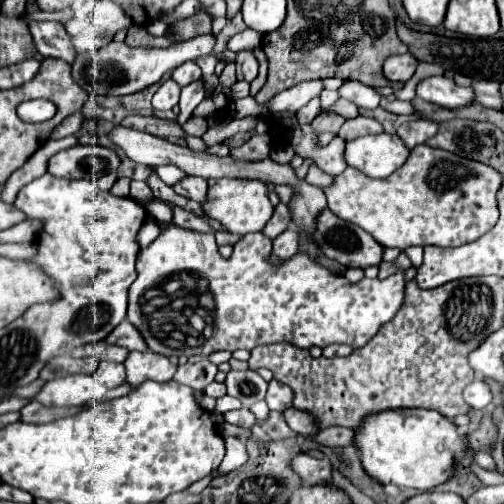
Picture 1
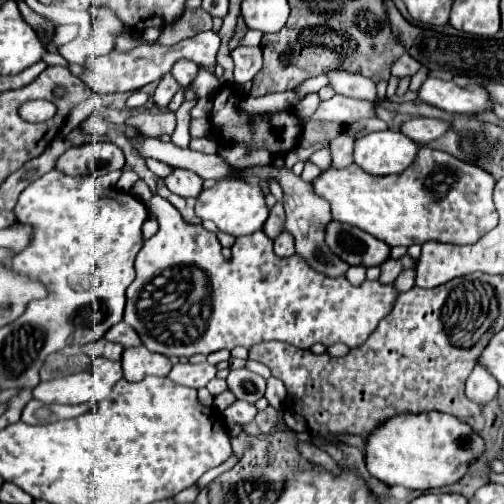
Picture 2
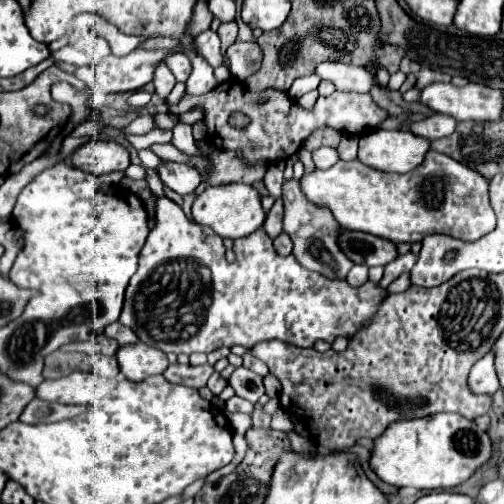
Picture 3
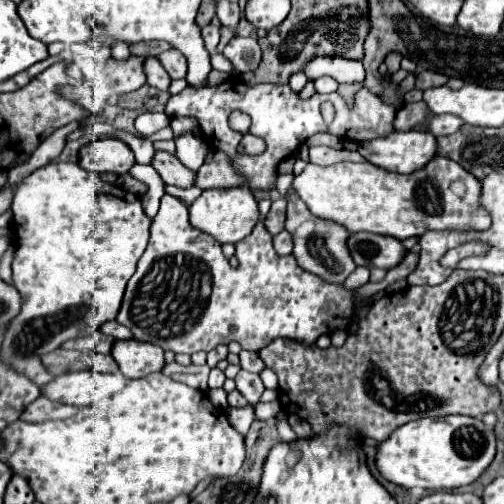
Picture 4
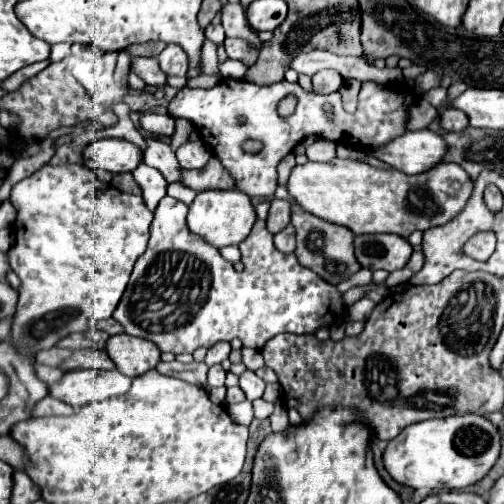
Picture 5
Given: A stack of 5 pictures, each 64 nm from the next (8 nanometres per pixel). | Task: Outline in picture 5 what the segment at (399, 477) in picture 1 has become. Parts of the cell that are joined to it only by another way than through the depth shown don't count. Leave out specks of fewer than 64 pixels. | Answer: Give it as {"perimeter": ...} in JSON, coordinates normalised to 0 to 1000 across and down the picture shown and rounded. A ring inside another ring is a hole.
{"perimeter":[[[889,825],[813,841],[778,869],[758,901],[766,937],[802,964],[909,972],[956,952],[992,905],[988,849],[960,825]]]}

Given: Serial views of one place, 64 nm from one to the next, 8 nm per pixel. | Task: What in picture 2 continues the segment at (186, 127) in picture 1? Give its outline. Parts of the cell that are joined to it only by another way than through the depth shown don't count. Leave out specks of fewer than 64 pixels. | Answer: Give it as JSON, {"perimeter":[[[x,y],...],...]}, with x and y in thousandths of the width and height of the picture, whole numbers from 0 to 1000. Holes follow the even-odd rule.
{"perimeter":[[[413,232],[381,236],[377,240],[377,266],[381,272],[403,274],[413,262],[413,250],[419,250]]]}

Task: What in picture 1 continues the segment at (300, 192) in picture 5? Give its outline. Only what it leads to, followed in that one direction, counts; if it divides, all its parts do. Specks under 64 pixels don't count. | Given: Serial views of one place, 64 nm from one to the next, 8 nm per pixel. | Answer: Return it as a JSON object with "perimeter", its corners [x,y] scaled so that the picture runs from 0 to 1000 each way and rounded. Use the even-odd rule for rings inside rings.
{"perimeter":[[[833,286],[817,294],[802,329],[794,329],[770,353],[734,353],[706,333],[687,333],[667,349],[663,365],[643,377],[655,417],[687,440],[698,440],[726,456],[746,480],[762,492],[806,496],[810,488],[917,488],[960,468],[988,440],[988,397],[984,381],[992,377],[996,349],[980,333],[952,325],[944,317],[913,313],[897,302]]]}

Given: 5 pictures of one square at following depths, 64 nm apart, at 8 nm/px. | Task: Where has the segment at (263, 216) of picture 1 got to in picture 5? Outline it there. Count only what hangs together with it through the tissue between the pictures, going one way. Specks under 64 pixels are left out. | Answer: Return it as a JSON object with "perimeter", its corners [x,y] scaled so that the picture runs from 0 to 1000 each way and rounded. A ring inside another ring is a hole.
{"perimeter":[[[405,377],[385,393],[373,421],[373,452],[401,468],[409,480],[425,484],[429,492],[476,484],[496,464],[504,440],[508,440],[504,405],[496,389],[476,377]]]}

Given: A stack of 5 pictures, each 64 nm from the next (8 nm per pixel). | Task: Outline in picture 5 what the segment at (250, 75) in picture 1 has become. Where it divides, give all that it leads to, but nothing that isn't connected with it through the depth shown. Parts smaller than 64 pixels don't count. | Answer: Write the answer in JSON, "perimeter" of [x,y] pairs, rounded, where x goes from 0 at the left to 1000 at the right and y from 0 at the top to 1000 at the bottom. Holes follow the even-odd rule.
{"perimeter":[[[448,75],[444,79],[444,91],[448,91],[448,107],[452,115],[464,115],[464,119],[480,119],[480,123],[492,123],[492,119],[512,119],[512,99],[496,95],[496,87],[480,75]]]}

